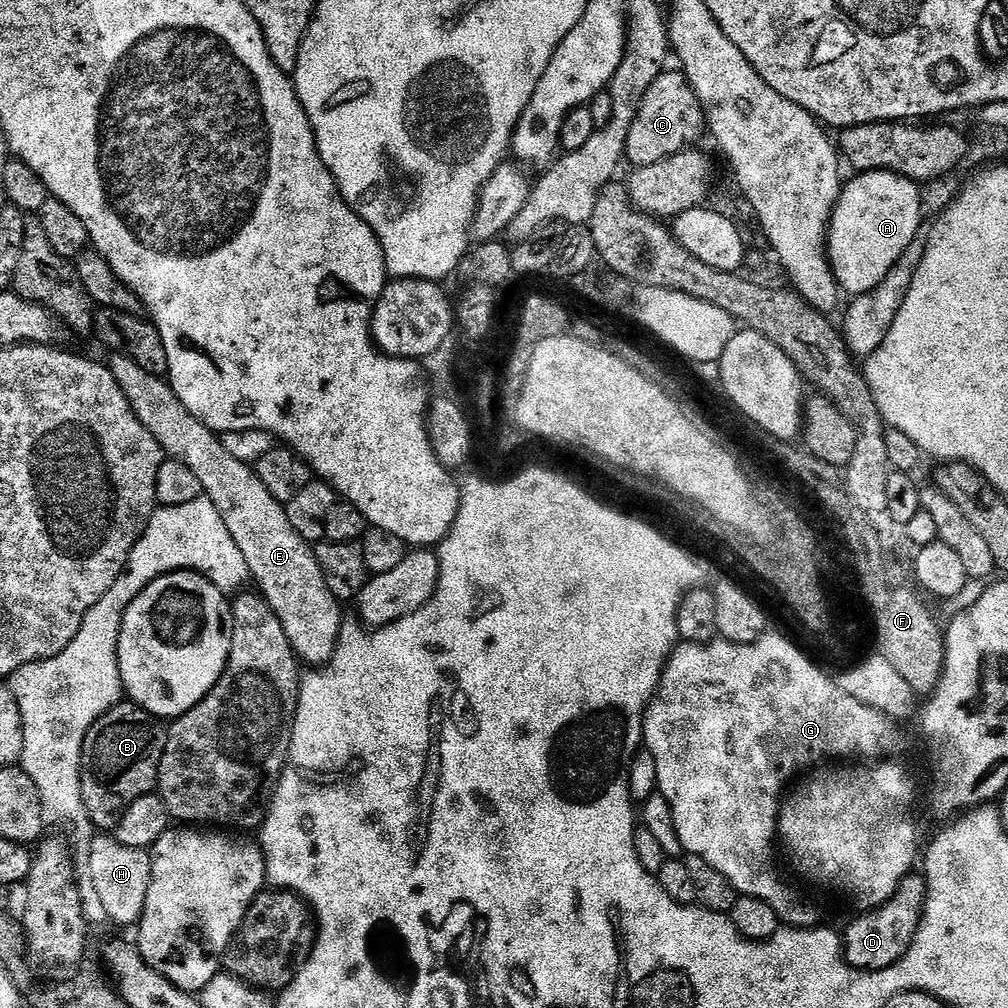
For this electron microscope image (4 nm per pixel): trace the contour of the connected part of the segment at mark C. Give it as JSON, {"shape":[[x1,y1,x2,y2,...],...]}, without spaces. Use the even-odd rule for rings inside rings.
{"shape":[[666,70,655,80,652,87,646,90,646,95,642,98,638,116,630,128,625,157,636,168,656,164,697,145,702,134,705,135,706,127,704,109,693,94,684,74,678,70]]}

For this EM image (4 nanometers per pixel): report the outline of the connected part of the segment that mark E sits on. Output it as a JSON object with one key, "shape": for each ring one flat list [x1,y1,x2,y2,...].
{"shape":[[116,354,111,358,114,378,122,394,126,394,138,422,154,434,165,457,182,462,182,466,198,477,203,499,209,500,222,522,226,522,230,538,234,538,238,550,242,550,242,558,246,558,251,579,256,579,255,587,274,614,278,614,297,657,308,666,329,664,340,637,342,604,330,586,326,586,313,545,290,526,287,507,262,486,262,478,258,478,253,465,238,462,238,458,222,447,220,436,198,422,198,418,178,402,178,394,174,394,167,379,152,376,128,356]]}

